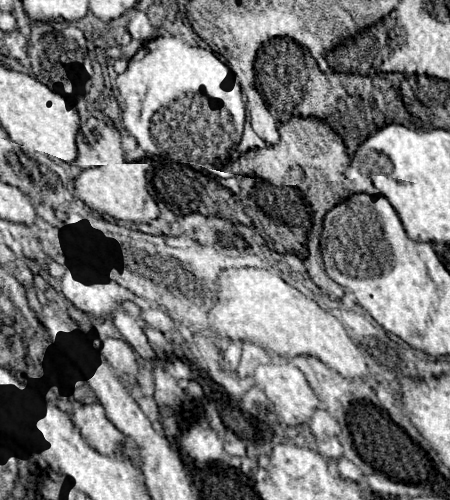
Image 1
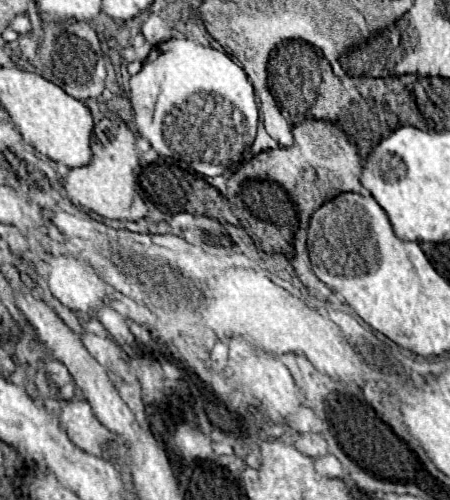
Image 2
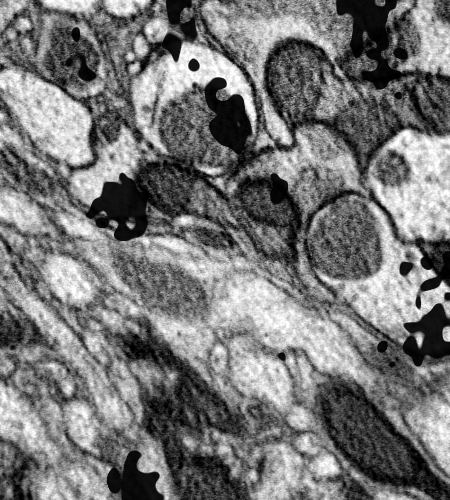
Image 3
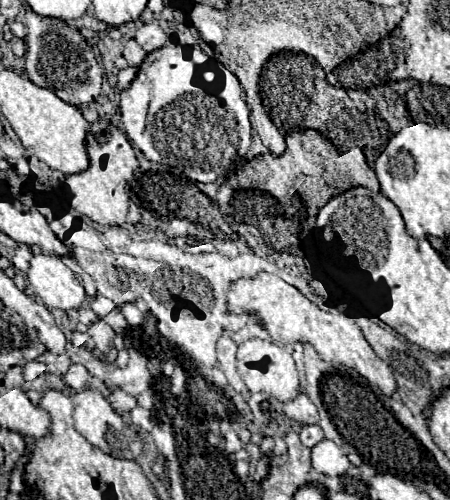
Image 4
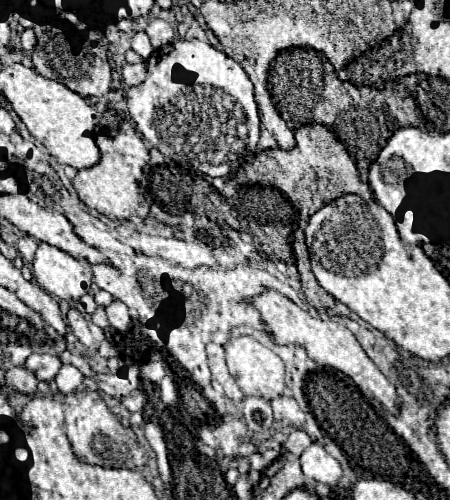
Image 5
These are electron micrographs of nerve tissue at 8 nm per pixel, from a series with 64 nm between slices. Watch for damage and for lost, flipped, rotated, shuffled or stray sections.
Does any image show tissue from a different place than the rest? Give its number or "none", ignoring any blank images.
none

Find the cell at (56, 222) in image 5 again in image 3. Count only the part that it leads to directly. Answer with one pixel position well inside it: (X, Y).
(2, 204)

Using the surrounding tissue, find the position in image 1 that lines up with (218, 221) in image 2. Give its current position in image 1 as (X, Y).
(231, 222)

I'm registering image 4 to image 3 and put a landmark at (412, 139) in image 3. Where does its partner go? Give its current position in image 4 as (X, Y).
(420, 133)

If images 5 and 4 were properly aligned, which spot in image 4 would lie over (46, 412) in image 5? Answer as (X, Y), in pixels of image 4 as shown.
(54, 406)

